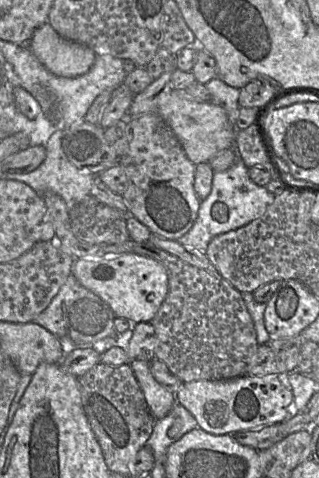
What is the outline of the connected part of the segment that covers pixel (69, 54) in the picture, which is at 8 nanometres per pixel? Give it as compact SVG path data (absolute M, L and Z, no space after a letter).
M48 22L34 31L27 47L52 74L67 78L88 72L97 56L89 46L60 36Z

